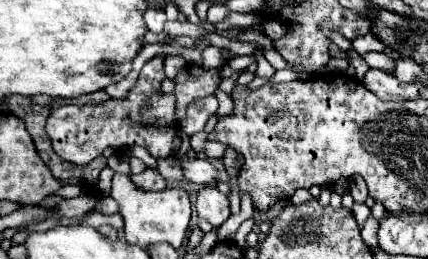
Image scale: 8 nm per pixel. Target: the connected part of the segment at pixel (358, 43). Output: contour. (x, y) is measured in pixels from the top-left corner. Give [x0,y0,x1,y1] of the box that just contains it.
[352,32,399,60]

